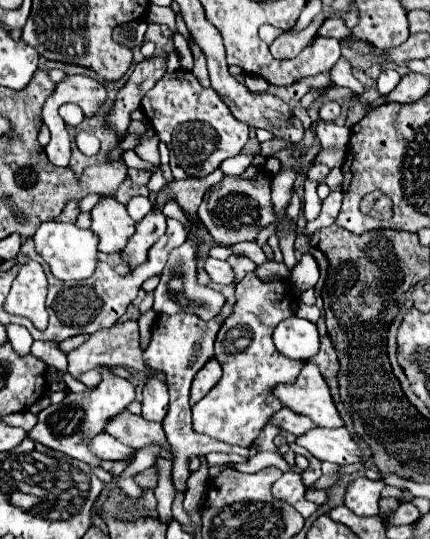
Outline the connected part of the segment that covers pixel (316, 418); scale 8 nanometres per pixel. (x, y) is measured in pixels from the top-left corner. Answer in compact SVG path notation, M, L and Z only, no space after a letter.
M313 362L305 364L295 384L275 386L275 396L293 412L311 418L317 426L323 428L345 426L343 418L339 416L333 404L329 386Z

